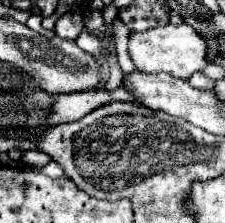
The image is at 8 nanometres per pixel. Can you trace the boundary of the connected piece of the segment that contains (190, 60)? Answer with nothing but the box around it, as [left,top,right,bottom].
[129,25,207,79]

